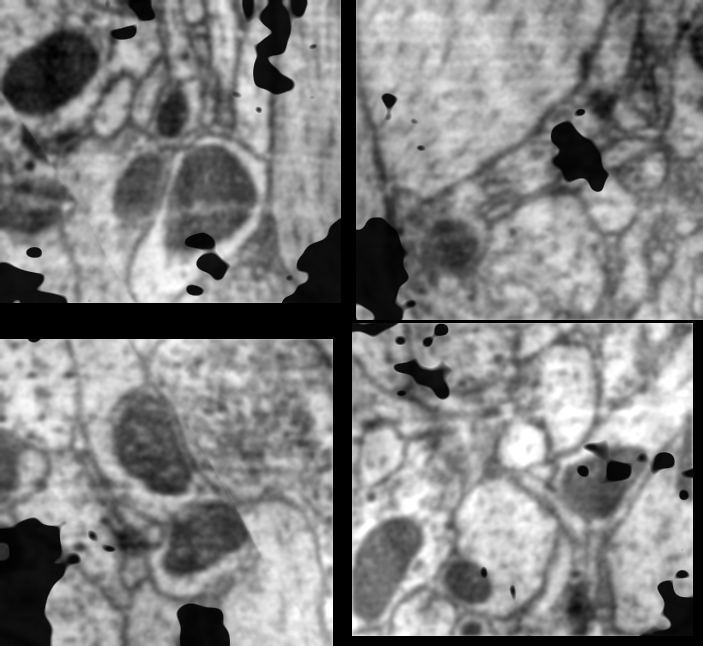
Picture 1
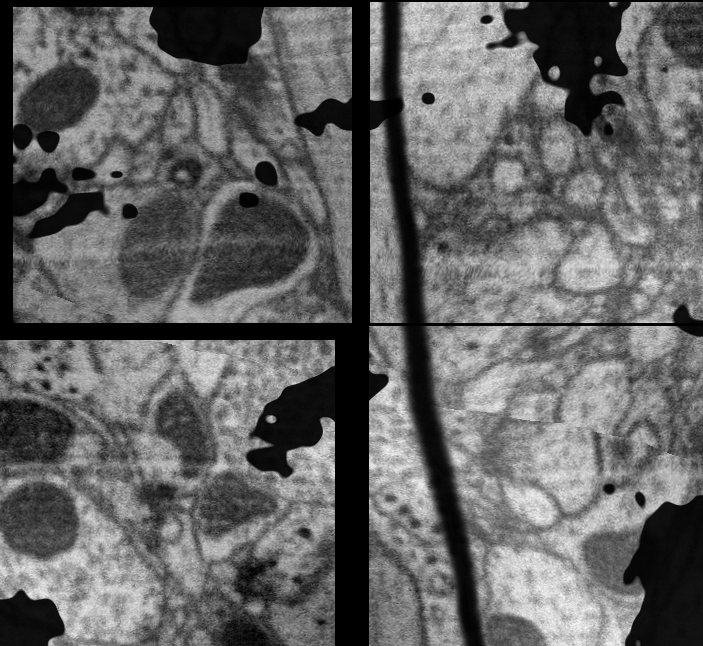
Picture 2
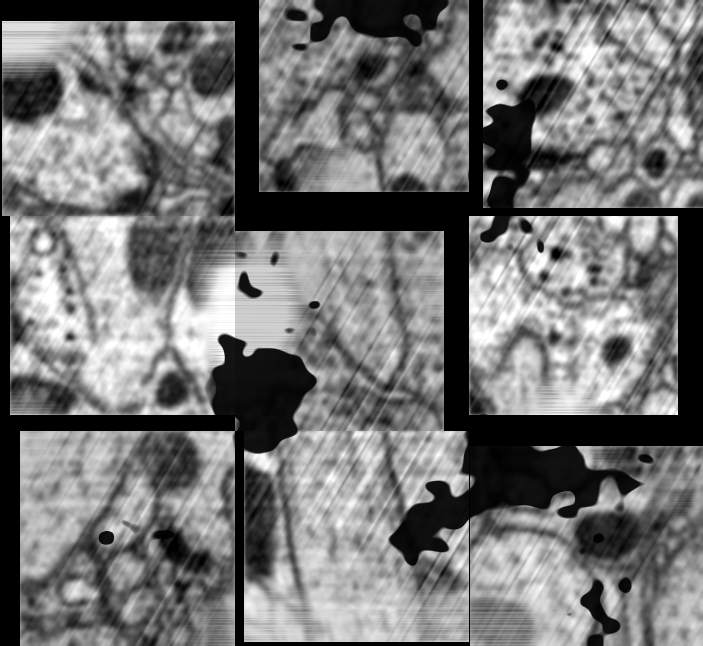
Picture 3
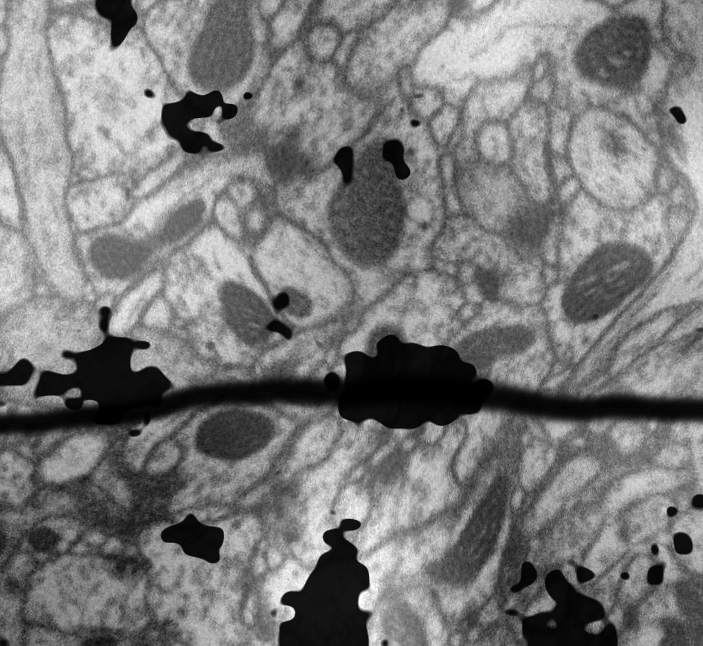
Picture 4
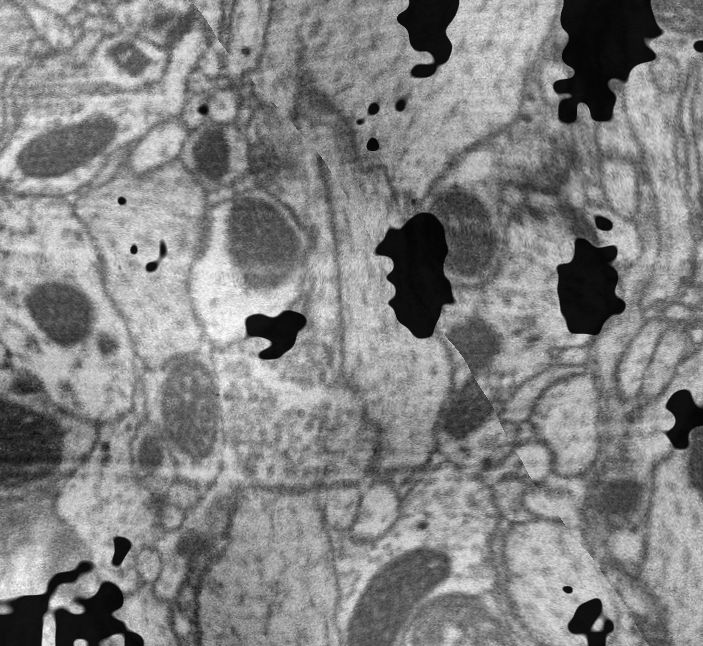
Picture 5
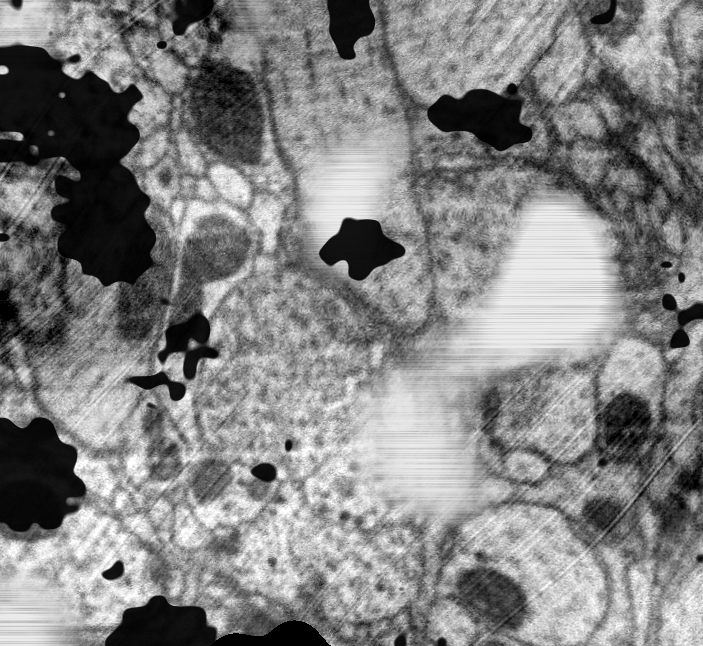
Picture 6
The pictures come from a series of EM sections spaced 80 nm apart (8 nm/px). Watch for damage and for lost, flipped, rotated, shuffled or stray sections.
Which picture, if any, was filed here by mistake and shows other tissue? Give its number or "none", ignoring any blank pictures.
4

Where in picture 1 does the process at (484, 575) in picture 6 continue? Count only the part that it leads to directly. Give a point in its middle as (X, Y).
(502, 549)

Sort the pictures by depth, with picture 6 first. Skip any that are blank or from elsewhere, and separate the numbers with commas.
6, 3, 2, 1, 5

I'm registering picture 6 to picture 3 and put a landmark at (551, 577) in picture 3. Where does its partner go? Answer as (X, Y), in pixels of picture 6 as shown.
(552, 557)

